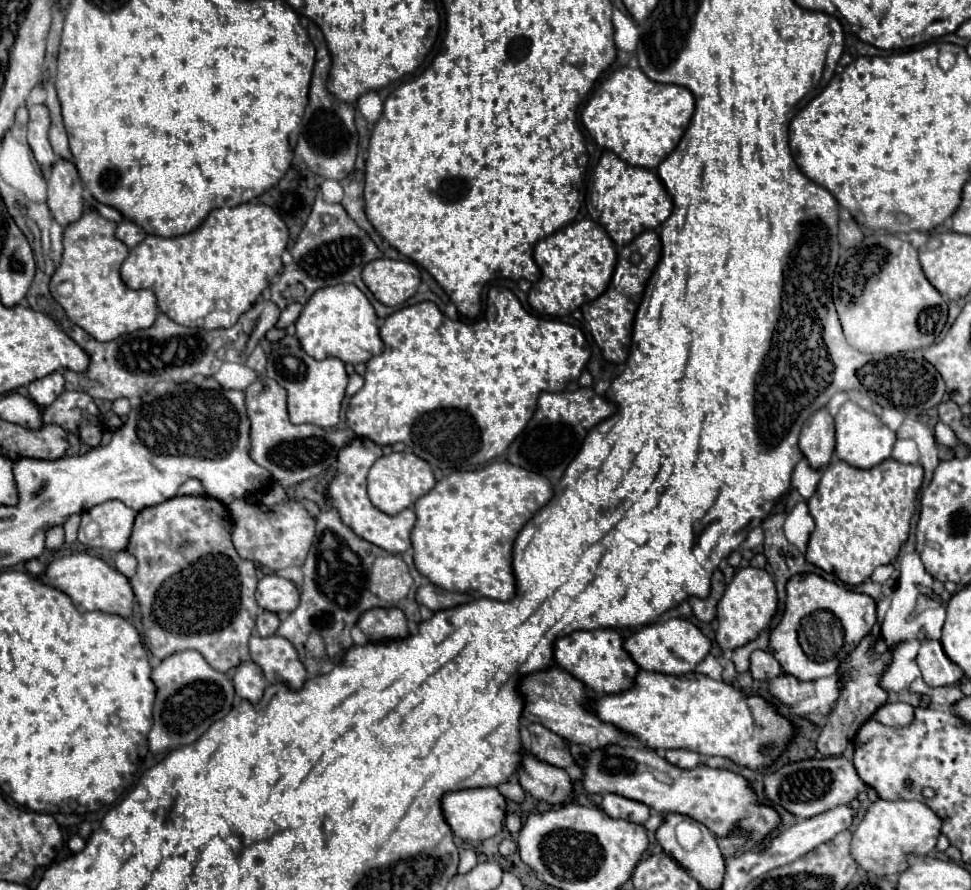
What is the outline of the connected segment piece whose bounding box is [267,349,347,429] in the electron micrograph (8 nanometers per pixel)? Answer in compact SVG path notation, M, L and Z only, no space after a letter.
M295 349L295 357L299 357L305 363L305 375L303 379L285 379L281 375L277 375L273 363L269 363L267 367L267 375L271 379L275 379L285 391L287 391L287 409L289 409L289 419L295 425L301 423L311 423L317 427L335 427L339 423L339 411L341 411L341 403L345 397L345 387L347 387L347 373L345 373L345 365L341 359L337 357L327 357L323 361L317 361L313 357L309 357L303 349Z

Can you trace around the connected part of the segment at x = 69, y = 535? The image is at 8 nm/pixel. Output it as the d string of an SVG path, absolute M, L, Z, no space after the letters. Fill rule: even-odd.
M71 515L71 517L69 517L65 523L63 523L63 527L65 527L65 541L67 541L67 543L77 541L79 521L81 521L81 517L79 517L79 515Z

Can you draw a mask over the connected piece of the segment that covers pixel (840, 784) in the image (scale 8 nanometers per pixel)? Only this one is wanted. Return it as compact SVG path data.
M823 757L823 759L803 759L789 765L783 765L781 769L769 773L763 777L763 793L765 797L777 805L789 811L791 815L799 819L809 819L819 813L825 813L841 803L851 803L859 791L865 791L865 783L857 775L853 763L845 757Z

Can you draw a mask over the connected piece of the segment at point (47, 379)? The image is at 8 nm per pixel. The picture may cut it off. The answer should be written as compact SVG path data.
M53 371L53 373L49 373L49 375L41 377L41 379L31 381L29 387L27 387L27 391L29 391L31 399L33 399L37 405L47 407L47 405L51 405L51 403L61 395L61 391L65 389L63 385L65 385L63 375L61 375L59 371Z

